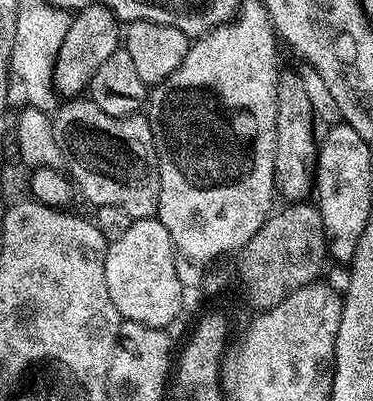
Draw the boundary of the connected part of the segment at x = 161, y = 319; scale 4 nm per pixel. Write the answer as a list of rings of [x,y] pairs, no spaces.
[[[157,218],[149,220],[132,220],[129,230],[121,238],[108,243],[105,258],[105,286],[109,286],[109,298],[113,298],[113,306],[117,306],[123,320],[132,320],[141,326],[170,329],[170,324],[179,316],[183,308],[185,289],[177,278],[175,265],[175,247],[169,238],[169,230]]]

